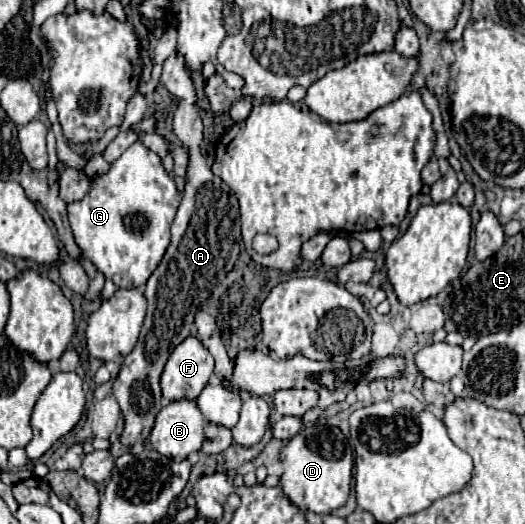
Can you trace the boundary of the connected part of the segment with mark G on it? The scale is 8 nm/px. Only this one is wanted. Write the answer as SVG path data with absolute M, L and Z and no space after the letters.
M140 141L132 143L104 175L92 179L92 187L84 199L68 203L68 219L78 247L84 257L94 263L94 267L112 279L118 287L142 287L146 285L152 271L158 267L166 247L170 245L170 225L174 221L176 209L180 205L180 191L172 175L164 169L162 159Z

